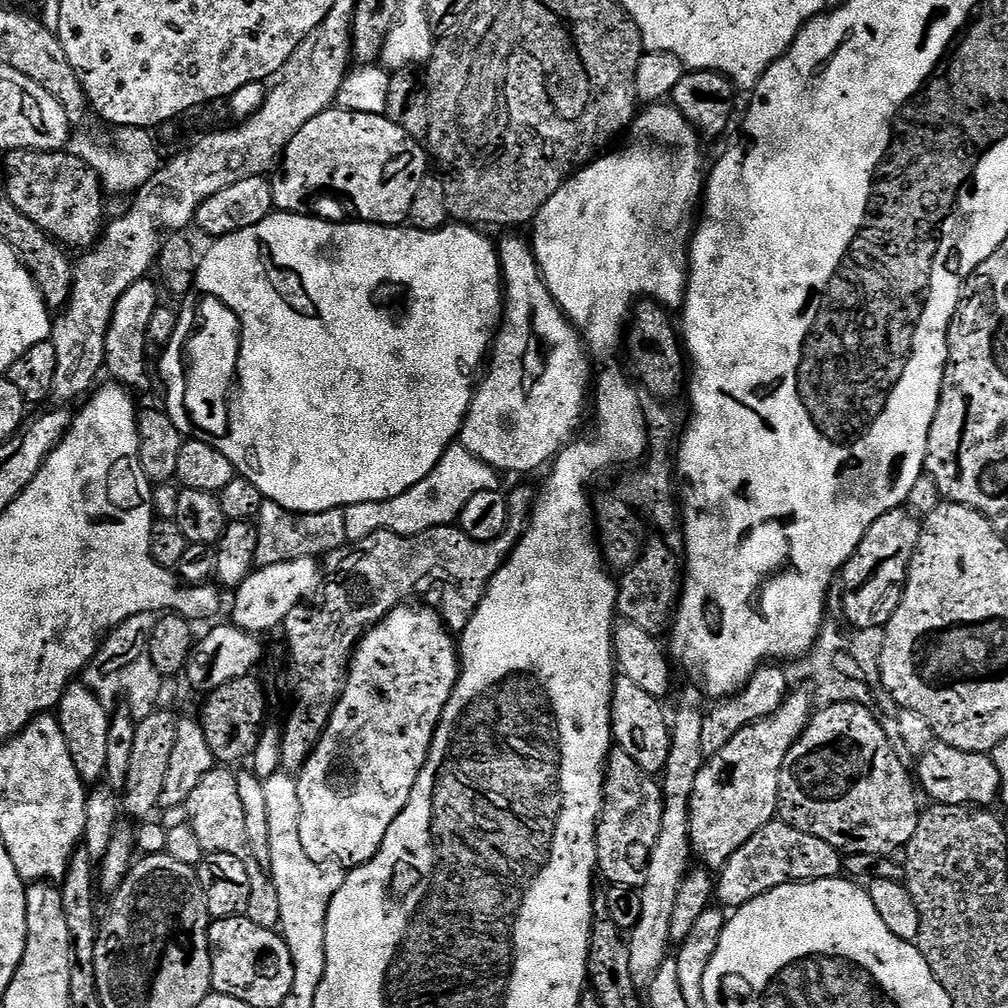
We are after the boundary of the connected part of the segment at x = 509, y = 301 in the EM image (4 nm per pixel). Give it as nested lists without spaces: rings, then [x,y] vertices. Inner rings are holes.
[[[506,236],[499,240],[497,251],[500,254],[504,311],[486,364],[488,373],[475,389],[458,440],[470,454],[476,455],[500,474],[532,472],[535,468],[543,469],[573,439],[572,431],[584,416],[584,399],[587,396],[589,399],[594,371],[588,365],[590,356],[580,333],[573,328],[572,321],[549,293],[531,245],[518,236]]]

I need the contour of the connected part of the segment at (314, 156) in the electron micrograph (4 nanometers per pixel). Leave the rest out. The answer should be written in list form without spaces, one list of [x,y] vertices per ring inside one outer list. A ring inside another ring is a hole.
[[[328,108],[310,118],[284,147],[278,171],[271,177],[272,203],[281,212],[300,212],[300,204],[311,196],[328,195],[345,204],[357,221],[403,225],[422,178],[430,172],[430,157],[416,138],[385,115]]]

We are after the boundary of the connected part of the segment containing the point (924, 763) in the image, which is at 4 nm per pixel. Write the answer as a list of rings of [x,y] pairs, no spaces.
[[[937,741],[931,743],[917,762],[919,787],[931,797],[933,803],[989,807],[999,797],[1001,775],[987,753],[960,751],[948,743]]]

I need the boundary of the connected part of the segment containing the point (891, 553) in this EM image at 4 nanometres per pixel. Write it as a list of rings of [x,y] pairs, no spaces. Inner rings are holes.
[[[903,507],[890,510],[866,530],[862,542],[842,569],[844,614],[853,629],[883,628],[898,610],[908,580],[908,564],[918,546],[921,521]]]

